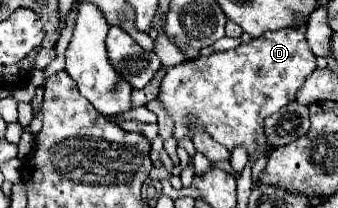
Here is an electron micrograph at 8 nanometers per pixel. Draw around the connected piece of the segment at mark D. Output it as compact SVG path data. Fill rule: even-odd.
M271 30L233 50L213 52L211 56L185 60L169 68L161 82L159 102L175 122L173 138L177 142L191 138L191 116L225 148L233 150L235 146L245 144L247 152L253 154L257 144L269 146L263 136L263 120L295 100L299 86L315 68L315 54L307 46L303 30Z

